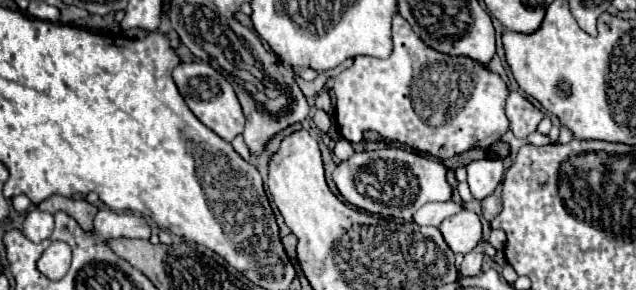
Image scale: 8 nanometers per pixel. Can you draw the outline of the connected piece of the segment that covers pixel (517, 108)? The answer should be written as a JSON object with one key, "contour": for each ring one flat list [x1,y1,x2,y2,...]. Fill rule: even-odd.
{"contour":[[510,92,506,100,506,116,510,120,510,130,516,138,526,138,544,118,544,114,518,92]]}

